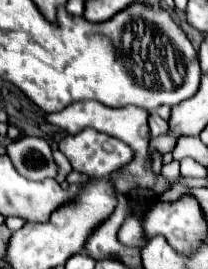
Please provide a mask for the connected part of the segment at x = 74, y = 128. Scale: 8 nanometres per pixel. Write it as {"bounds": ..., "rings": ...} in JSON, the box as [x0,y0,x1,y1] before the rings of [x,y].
{"bounds":[47,100,149,140],"rings":[[[79,100],[75,104],[69,104],[65,110],[55,112],[55,114],[47,114],[47,120],[59,128],[63,128],[69,134],[77,134],[85,128],[95,128],[99,132],[111,134],[119,140],[149,140],[149,126],[147,126],[147,116],[149,112],[137,106],[125,106],[125,108],[109,108],[103,106],[97,100]]]}

